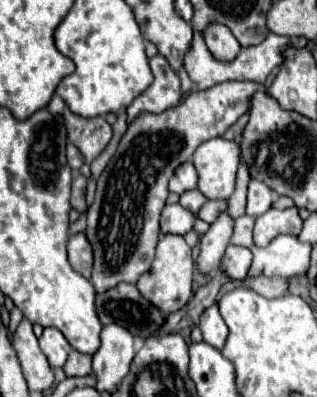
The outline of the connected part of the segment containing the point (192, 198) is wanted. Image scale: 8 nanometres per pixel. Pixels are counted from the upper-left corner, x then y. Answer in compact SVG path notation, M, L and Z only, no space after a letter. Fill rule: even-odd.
M194 189L194 191L186 191L186 193L180 195L180 205L186 207L188 211L192 211L194 215L198 213L198 209L200 209L206 201L208 201L208 199L206 199L198 189Z

